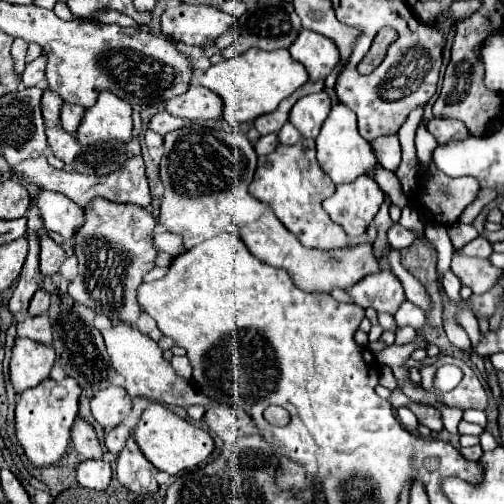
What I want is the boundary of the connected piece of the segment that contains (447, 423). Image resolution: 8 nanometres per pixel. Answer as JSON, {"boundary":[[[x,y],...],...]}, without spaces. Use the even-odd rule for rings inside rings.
{"boundary":[[[435,405],[443,413],[444,428],[452,434],[458,433],[458,424],[463,419],[463,409],[459,407],[447,407],[447,405]]]}

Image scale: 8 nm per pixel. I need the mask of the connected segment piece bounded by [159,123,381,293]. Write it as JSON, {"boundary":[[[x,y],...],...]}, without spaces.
{"boundary":[[[187,123],[185,127],[167,133],[159,173],[165,187],[159,223],[169,233],[183,235],[185,251],[223,231],[237,233],[257,259],[273,267],[287,269],[295,285],[303,291],[329,293],[333,287],[347,289],[363,277],[381,271],[379,259],[371,245],[355,245],[335,251],[305,249],[265,203],[249,195],[247,187],[253,181],[255,167],[257,153],[243,133],[217,131],[197,123]]]}

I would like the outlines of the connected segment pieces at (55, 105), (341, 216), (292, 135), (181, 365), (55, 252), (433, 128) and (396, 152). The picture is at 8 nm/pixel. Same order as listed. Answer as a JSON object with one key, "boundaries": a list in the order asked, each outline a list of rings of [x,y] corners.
{"boundaries":[[[[49,89],[43,91],[43,99],[41,99],[41,111],[43,111],[43,117],[47,121],[53,121],[55,125],[59,125],[59,109],[61,109],[63,101]]],[[[363,175],[351,183],[337,185],[335,193],[323,201],[323,209],[339,223],[349,237],[361,237],[373,221],[385,195],[379,185]]],[[[285,123],[283,129],[279,131],[279,143],[283,143],[283,145],[293,145],[293,143],[297,143],[301,137],[303,137],[303,135],[301,135],[297,129],[293,129],[291,123]]],[[[173,357],[171,359],[171,365],[175,369],[175,373],[183,379],[191,379],[191,365],[187,361],[187,357]]],[[[45,231],[39,233],[39,269],[41,275],[53,275],[65,261],[65,251]]],[[[431,119],[427,123],[427,129],[437,139],[439,145],[445,145],[449,139],[457,139],[457,135],[469,137],[469,129],[461,121],[451,119]]],[[[383,135],[371,141],[373,153],[377,157],[377,163],[385,167],[387,171],[395,171],[401,163],[401,147],[397,135]]]]}

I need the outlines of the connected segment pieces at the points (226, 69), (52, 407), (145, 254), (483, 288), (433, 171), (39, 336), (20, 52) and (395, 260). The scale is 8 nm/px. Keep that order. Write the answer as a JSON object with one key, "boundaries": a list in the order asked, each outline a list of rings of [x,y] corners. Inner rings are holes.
{"boundaries":[[[[249,49],[247,53],[241,53],[233,59],[223,59],[217,65],[211,65],[203,77],[199,79],[199,85],[215,91],[223,99],[223,111],[229,125],[239,125],[245,121],[253,121],[263,113],[271,113],[277,109],[277,105],[289,97],[297,87],[301,87],[307,81],[307,71],[299,61],[295,61],[287,49],[277,51],[261,51],[261,49]]],[[[65,377],[61,383],[47,379],[41,385],[25,389],[19,395],[19,401],[15,407],[15,437],[23,447],[27,459],[35,467],[55,465],[67,453],[69,431],[77,417],[79,395],[81,395],[81,387],[71,377]]],[[[95,197],[93,201],[89,201],[89,205],[85,207],[85,223],[77,229],[77,233],[73,237],[75,239],[75,255],[79,259],[79,273],[69,283],[69,295],[75,301],[89,305],[91,309],[105,313],[109,319],[127,321],[127,323],[135,325],[139,311],[141,311],[141,307],[137,305],[137,299],[135,299],[135,291],[141,285],[143,275],[147,271],[151,271],[155,265],[157,249],[153,247],[153,241],[151,241],[155,225],[157,225],[157,221],[149,213],[149,209],[139,209],[139,205],[123,205],[123,203],[107,201],[103,197]]],[[[453,249],[453,261],[451,271],[461,279],[463,285],[471,287],[475,295],[483,295],[499,283],[503,271],[497,269],[487,259],[475,259],[461,253],[461,249]]],[[[417,161],[419,205],[431,213],[431,221],[439,225],[453,225],[459,215],[477,199],[479,183],[475,177],[449,177],[431,161],[427,165]]],[[[47,315],[27,317],[17,323],[17,337],[27,337],[31,341],[51,345],[51,323]]],[[[15,39],[13,41],[13,47],[11,47],[11,53],[13,53],[13,59],[15,59],[15,69],[17,73],[21,75],[23,69],[25,69],[25,49],[27,49],[27,43],[23,39]]],[[[395,249],[389,251],[389,265],[391,265],[393,273],[399,277],[401,285],[403,285],[403,289],[405,289],[407,299],[409,299],[411,303],[419,305],[421,309],[429,309],[429,297],[427,297],[423,285],[421,285],[413,275],[409,275],[409,273],[403,269],[403,265],[399,263],[399,251],[395,251]]]]}

